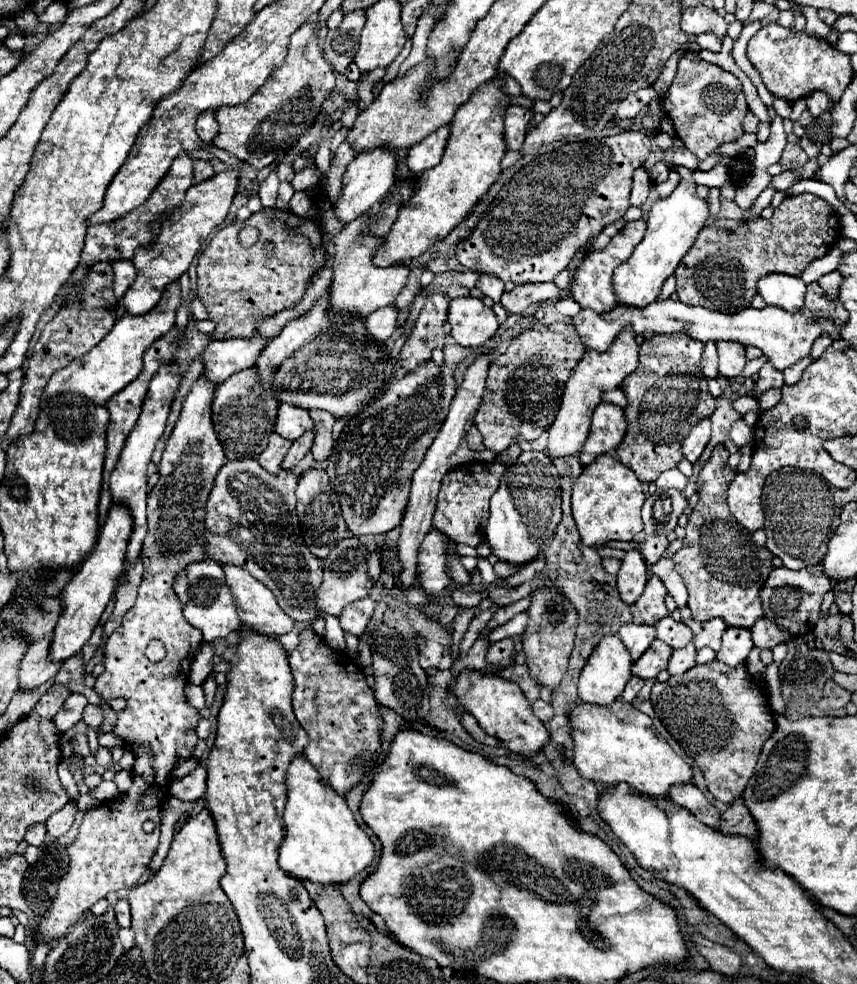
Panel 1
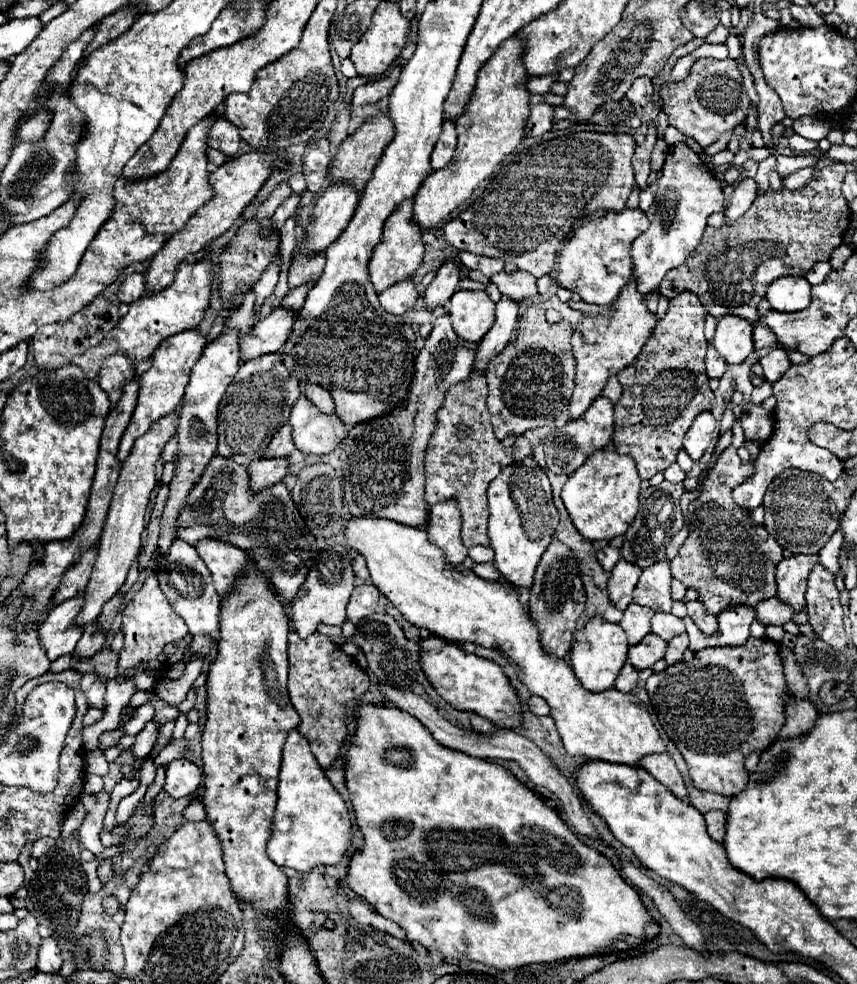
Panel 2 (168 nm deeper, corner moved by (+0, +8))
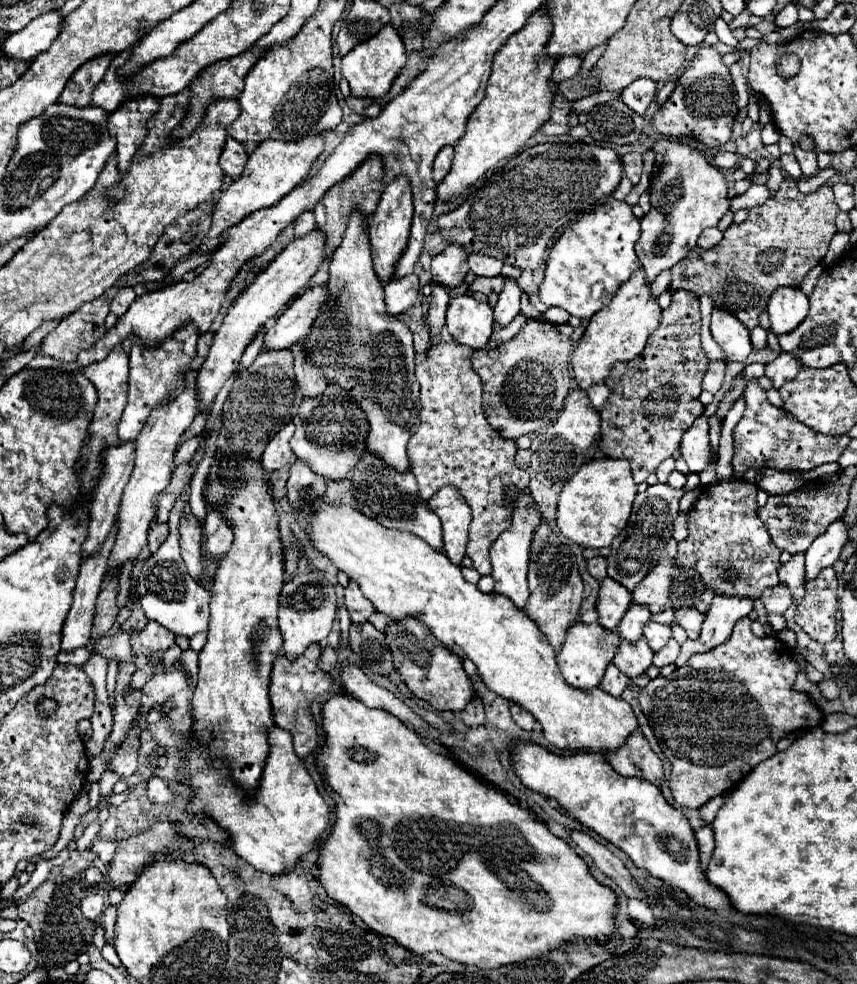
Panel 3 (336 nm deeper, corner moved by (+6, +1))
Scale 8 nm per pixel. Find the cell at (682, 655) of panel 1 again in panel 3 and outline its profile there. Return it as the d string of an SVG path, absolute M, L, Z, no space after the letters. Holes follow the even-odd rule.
M670 639L658 653L654 653L654 665L656 667L664 667L664 665L674 663L678 653L680 653L680 645L674 639Z

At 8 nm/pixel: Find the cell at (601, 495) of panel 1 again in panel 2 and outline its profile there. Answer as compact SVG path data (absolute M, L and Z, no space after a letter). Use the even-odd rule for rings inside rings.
M596 450L564 484L562 488L562 500L564 506L568 510L568 514L572 516L574 526L578 528L578 532L586 538L586 540L612 540L614 536L622 536L630 524L634 522L636 514L638 514L638 496L640 496L640 476L636 470L636 464L630 456L620 456L614 450Z

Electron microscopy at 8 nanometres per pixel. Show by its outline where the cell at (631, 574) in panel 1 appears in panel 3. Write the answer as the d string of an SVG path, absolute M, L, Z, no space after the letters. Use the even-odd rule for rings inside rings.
M606 577L598 591L596 611L598 611L598 625L606 627L608 631L616 631L620 619L624 617L626 609L630 607L632 599L630 593L620 585L614 583L614 579Z

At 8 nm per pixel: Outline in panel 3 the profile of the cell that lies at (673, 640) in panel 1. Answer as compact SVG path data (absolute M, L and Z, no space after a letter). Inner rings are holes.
M648 621L644 627L644 637L648 639L648 645L652 651L660 651L666 645L666 641L672 637L672 631L670 631L670 625Z

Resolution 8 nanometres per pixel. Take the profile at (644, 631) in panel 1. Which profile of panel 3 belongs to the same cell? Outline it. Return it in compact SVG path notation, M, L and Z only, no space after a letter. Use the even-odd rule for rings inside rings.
M632 603L628 607L628 611L624 613L620 625L618 625L618 633L622 639L626 641L636 641L638 637L642 637L642 629L650 619L650 611L646 605L636 605Z

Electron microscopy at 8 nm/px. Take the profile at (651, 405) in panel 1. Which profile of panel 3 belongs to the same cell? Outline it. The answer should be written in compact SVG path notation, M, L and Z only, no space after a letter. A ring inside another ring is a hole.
M678 289L670 307L662 311L662 323L650 335L642 355L630 363L614 363L610 369L604 381L610 397L600 409L602 437L598 447L606 457L628 459L636 483L646 481L664 459L674 455L684 431L704 413L698 395L708 363L710 359L700 345L698 295Z

